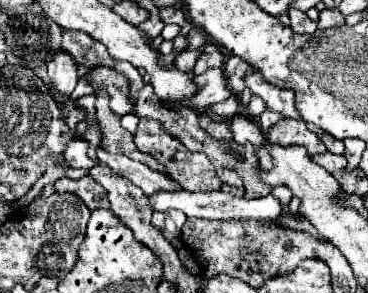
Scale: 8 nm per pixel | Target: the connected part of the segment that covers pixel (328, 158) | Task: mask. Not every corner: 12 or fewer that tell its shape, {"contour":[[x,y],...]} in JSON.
{"contour":[[331,152],[313,156],[313,162],[329,172],[343,170],[347,166],[345,156]]}

